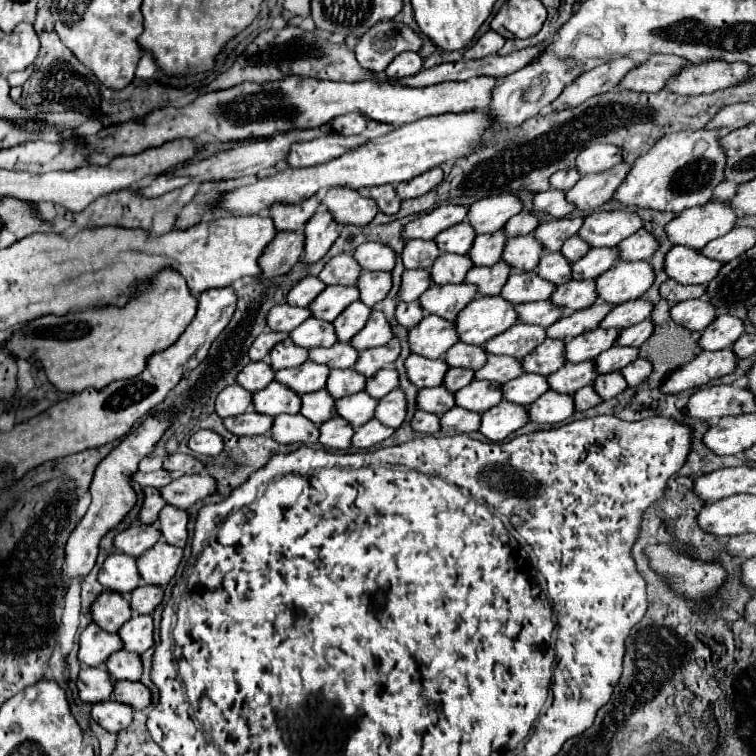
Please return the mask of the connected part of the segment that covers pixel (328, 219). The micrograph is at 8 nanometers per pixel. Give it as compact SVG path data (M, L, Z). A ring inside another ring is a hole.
M318 211L304 227L302 261L306 265L314 265L316 261L320 261L336 241L338 233L340 233L340 227L334 223L332 215L328 211Z

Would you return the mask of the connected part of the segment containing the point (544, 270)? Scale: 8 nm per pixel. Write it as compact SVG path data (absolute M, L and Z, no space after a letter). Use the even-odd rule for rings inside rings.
M544 253L538 265L538 275L554 285L562 285L572 279L572 265L562 257L562 253Z

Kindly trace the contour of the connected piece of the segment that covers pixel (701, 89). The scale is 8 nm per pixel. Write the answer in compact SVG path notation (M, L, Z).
M704 61L702 65L686 65L674 81L666 83L666 89L678 95L702 95L714 93L724 87L738 85L746 81L750 67L746 63L728 61Z

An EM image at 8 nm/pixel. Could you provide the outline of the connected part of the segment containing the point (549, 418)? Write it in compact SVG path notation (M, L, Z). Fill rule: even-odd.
M546 391L532 405L528 405L530 421L534 423L562 423L574 413L574 399L566 393Z

